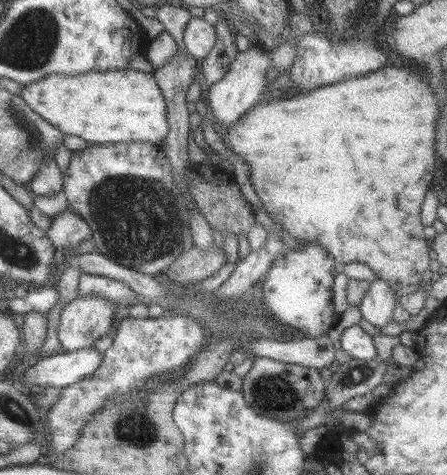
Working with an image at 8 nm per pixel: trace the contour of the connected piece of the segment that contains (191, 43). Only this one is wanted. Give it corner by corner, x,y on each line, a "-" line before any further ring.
192,17
185,30
185,48
200,62
213,51
217,38
214,25
204,20
203,17

